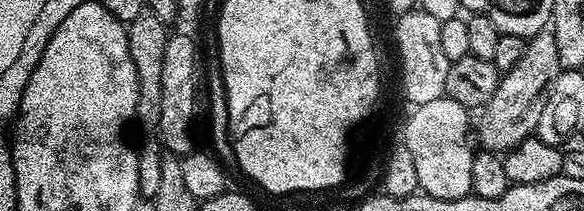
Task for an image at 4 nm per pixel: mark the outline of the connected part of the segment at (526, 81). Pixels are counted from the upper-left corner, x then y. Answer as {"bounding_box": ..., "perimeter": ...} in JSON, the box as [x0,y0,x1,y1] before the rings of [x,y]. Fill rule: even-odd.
{"bounding_box":[477,32,560,155],"perimeter":[[[544,32],[528,38],[525,52],[521,52],[521,60],[517,60],[517,64],[513,64],[513,68],[500,77],[497,92],[493,92],[487,101],[488,116],[477,129],[478,145],[484,150],[492,150],[494,154],[506,155],[508,150],[532,137],[537,128],[537,116],[541,116],[543,96],[560,69],[557,44],[551,33]]]}

